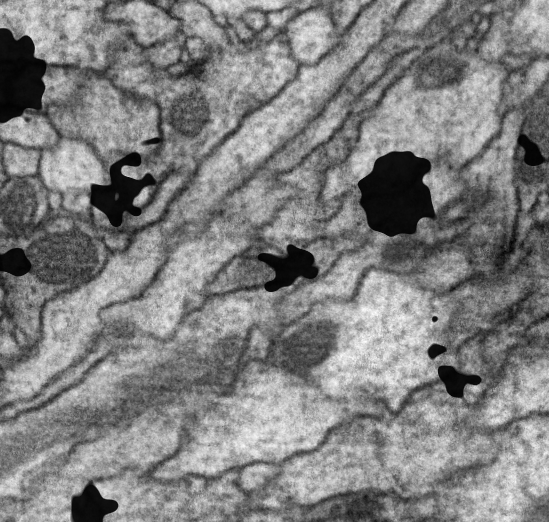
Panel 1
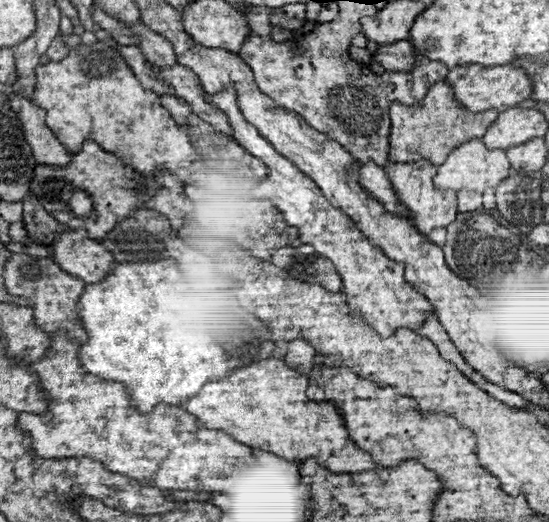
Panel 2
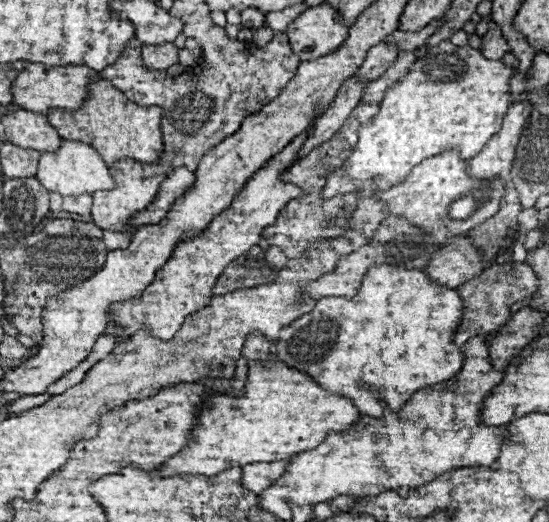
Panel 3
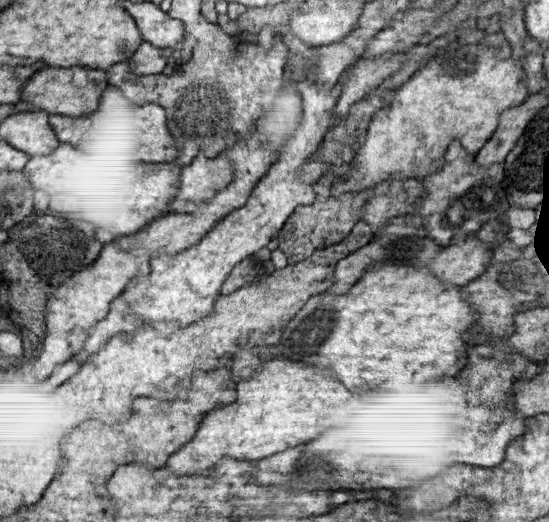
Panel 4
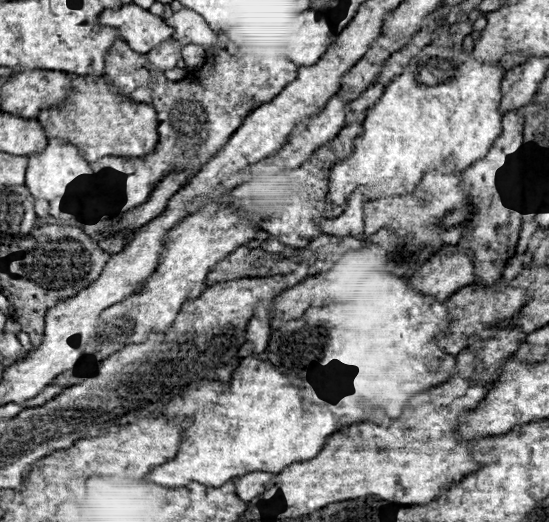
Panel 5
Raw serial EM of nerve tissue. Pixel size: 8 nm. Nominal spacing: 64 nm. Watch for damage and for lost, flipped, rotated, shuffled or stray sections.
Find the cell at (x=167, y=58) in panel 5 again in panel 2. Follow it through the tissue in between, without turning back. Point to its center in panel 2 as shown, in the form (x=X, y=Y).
(x=397, y=58)

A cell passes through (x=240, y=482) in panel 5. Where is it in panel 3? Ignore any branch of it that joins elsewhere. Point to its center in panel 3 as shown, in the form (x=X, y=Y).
(x=256, y=477)

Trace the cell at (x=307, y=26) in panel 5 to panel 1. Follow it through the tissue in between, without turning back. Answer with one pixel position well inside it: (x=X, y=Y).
(x=312, y=35)

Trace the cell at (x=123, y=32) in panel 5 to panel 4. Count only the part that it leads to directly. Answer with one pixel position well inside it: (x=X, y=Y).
(x=158, y=28)

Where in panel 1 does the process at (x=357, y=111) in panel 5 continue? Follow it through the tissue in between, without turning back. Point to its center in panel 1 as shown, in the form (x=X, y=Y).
(x=373, y=96)

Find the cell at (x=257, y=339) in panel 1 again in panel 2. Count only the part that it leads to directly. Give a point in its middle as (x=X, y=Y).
(x=298, y=354)

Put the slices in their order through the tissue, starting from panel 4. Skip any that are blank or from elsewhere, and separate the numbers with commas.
4, 2, 3, 1, 5

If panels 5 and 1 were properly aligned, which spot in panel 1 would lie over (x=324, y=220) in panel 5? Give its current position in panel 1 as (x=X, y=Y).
(x=316, y=223)

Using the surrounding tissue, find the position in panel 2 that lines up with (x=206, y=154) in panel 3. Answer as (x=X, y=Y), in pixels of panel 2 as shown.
(x=352, y=151)

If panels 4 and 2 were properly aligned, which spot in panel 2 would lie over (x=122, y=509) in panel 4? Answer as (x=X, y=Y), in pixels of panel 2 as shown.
(x=416, y=503)

